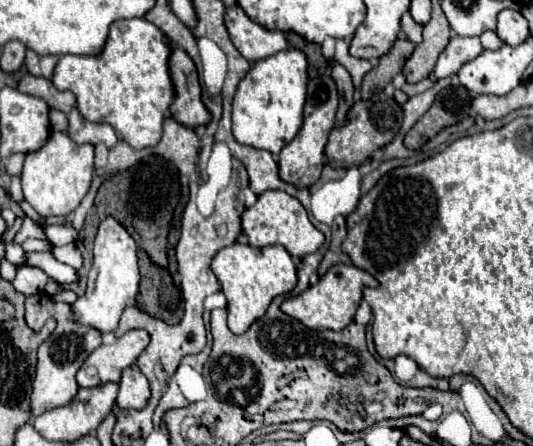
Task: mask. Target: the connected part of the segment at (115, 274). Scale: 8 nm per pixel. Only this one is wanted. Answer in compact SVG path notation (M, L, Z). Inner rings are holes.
M107 217L99 223L99 231L95 237L95 261L89 271L87 291L83 297L79 297L71 305L71 313L75 321L79 321L81 325L95 327L101 333L113 331L119 323L119 315L127 307L127 301L133 299L137 291L139 291L137 245L119 221L115 221L113 217Z

